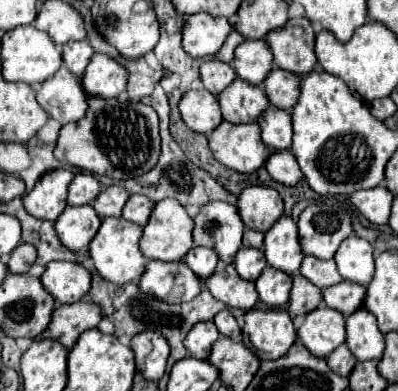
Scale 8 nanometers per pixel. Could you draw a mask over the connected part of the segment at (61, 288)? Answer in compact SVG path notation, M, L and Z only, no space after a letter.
M51 261L41 275L43 287L61 303L75 303L81 301L91 287L91 273L71 261Z

